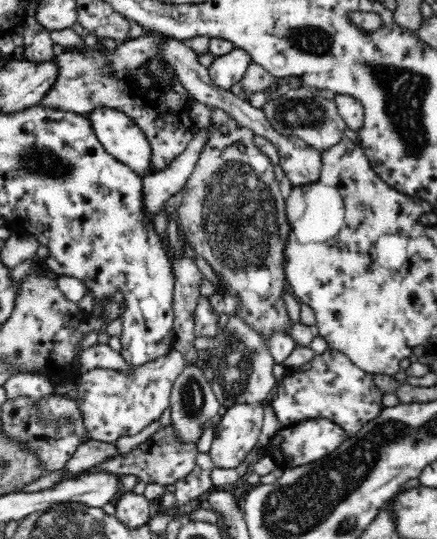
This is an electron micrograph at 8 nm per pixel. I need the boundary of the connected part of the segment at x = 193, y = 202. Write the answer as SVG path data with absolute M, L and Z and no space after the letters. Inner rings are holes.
M218 108L211 114L209 127L212 127L209 140L199 153L195 169L180 192L183 194L183 203L172 215L177 219L179 231L191 253L202 255L222 279L225 284L224 294L240 297L241 305L230 316L241 316L251 328L264 336L269 345L273 330L289 332L292 324L283 299L288 286L284 274L283 250L290 232L286 200L275 177L274 164L257 147L254 141L256 134L251 129L241 127ZM219 127L225 127L226 131L219 132Z

